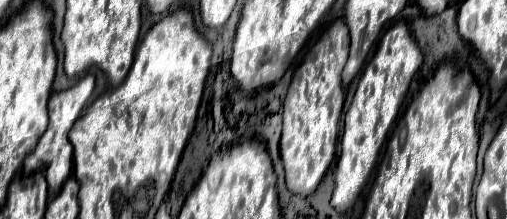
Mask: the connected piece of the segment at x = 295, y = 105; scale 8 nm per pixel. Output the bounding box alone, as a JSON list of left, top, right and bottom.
[280,19,350,197]

